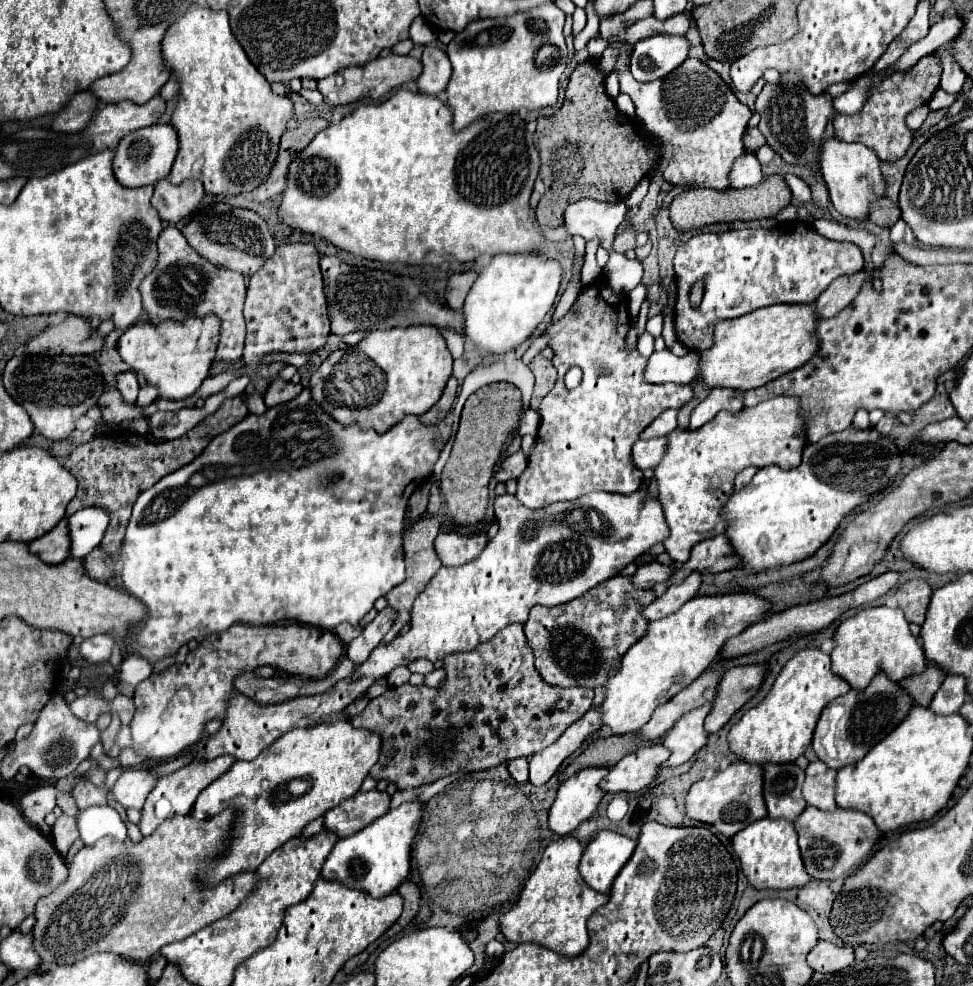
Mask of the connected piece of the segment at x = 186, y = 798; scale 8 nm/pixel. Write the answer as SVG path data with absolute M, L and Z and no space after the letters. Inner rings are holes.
M225 755L225 757L217 757L217 759L213 759L213 761L207 761L207 763L205 763L205 761L193 761L193 763L189 763L187 767L183 767L183 769L179 769L179 771L167 775L167 777L161 777L161 779L157 781L157 785L153 787L153 791L147 795L147 801L145 801L145 807L143 807L143 819L141 819L141 823L139 823L141 833L143 833L143 835L151 835L167 817L189 815L189 811L191 811L191 807L193 807L197 795L199 795L209 783L213 783L219 775L223 775L223 773L231 767L233 761L235 761L235 759L233 759L233 757L227 757L227 755Z

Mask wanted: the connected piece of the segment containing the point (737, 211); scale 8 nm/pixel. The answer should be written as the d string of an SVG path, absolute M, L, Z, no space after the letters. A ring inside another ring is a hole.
M781 175L765 177L757 187L747 189L727 189L727 191L715 191L715 189L685 189L671 201L671 223L677 231L695 231L703 229L713 223L733 223L733 221L753 221L753 219L765 219L775 217L783 207L787 207L791 201L791 191L785 185Z

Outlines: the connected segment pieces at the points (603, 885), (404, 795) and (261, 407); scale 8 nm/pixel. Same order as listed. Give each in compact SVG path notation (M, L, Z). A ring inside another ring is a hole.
M599 831L581 857L579 871L585 883L599 893L609 893L615 877L631 859L635 845L635 839L617 831Z
M459 773L459 775L451 775L451 777L445 777L445 779L439 779L439 781L431 783L431 785L421 785L421 787L415 787L415 789L407 789L407 791L395 793L395 795L391 797L391 809L399 807L403 801L419 801L419 803L425 805L433 795L441 793L451 781L455 781L455 779L459 779L459 777L463 777L463 773Z
M258 393L249 395L246 401L251 414L262 415L267 410L263 397Z

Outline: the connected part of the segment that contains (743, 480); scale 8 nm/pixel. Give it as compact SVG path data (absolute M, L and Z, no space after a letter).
M747 467L747 469L743 469L743 471L735 477L735 491L743 489L743 487L753 479L753 475L755 475L757 471L759 471L757 467Z

